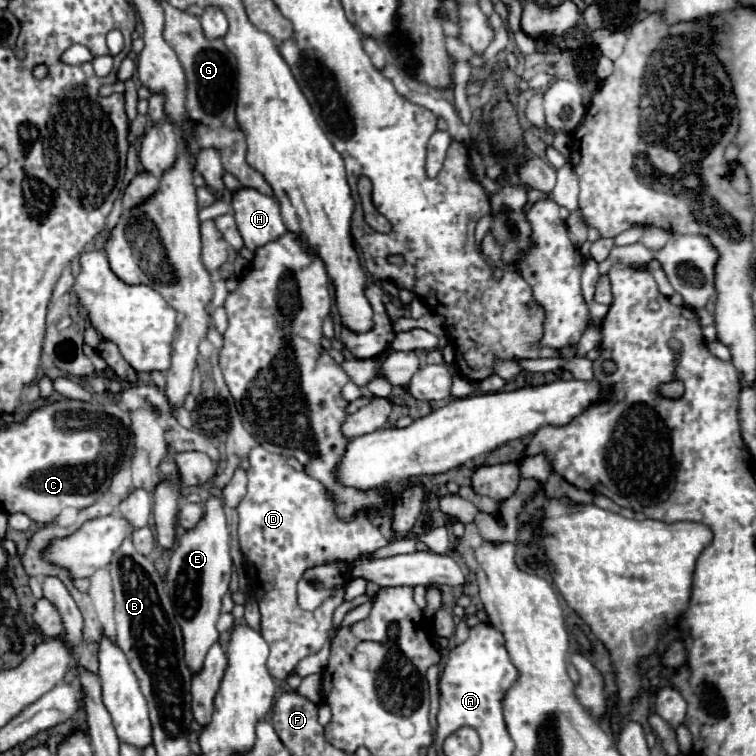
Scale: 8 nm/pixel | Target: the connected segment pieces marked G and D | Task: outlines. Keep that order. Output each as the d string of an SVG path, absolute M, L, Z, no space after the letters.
M160 1L164 9L164 39L178 53L180 63L186 73L186 111L192 119L192 133L198 149L216 149L222 155L224 171L232 173L244 187L258 189L260 193L272 195L270 185L264 181L256 169L246 163L246 137L236 123L236 59L228 51L222 39L208 41L202 33L200 21L186 11L170 7L166 1Z
M254 447L248 453L248 493L238 505L238 537L240 537L240 549L244 553L246 561L246 575L250 581L250 595L256 597L262 613L262 637L270 645L270 655L266 661L266 667L274 679L286 679L292 675L296 663L312 653L318 653L322 645L330 639L332 631L332 613L334 609L344 601L344 591L340 589L334 597L324 601L316 611L304 611L300 609L296 601L296 583L302 577L304 569L332 561L332 559L356 559L360 553L374 553L376 549L388 545L388 541L380 535L380 531L368 521L366 513L358 513L352 523L342 523L332 509L332 501L326 495L326 489L312 477L308 477L304 471L296 471L288 465L288 461L282 455L268 453L264 447Z

